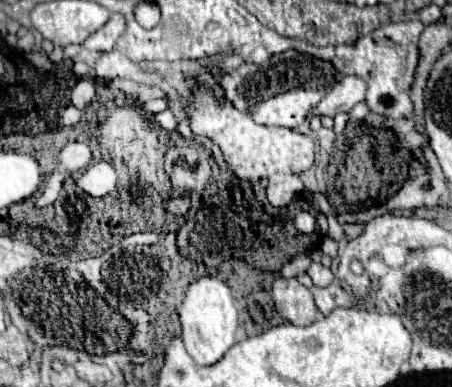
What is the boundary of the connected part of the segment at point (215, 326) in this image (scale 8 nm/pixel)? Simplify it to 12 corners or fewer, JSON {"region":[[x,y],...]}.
{"region":[[216,277],[192,283],[180,307],[182,341],[198,365],[236,343],[238,311]]}

